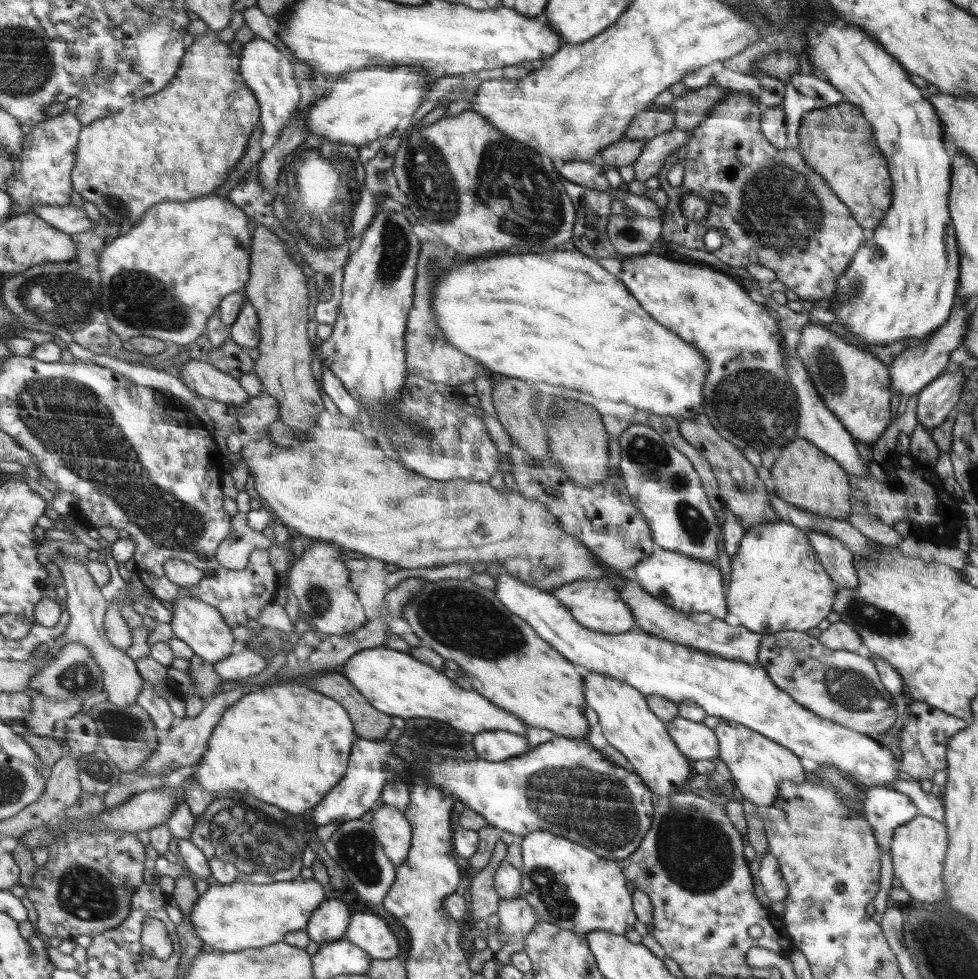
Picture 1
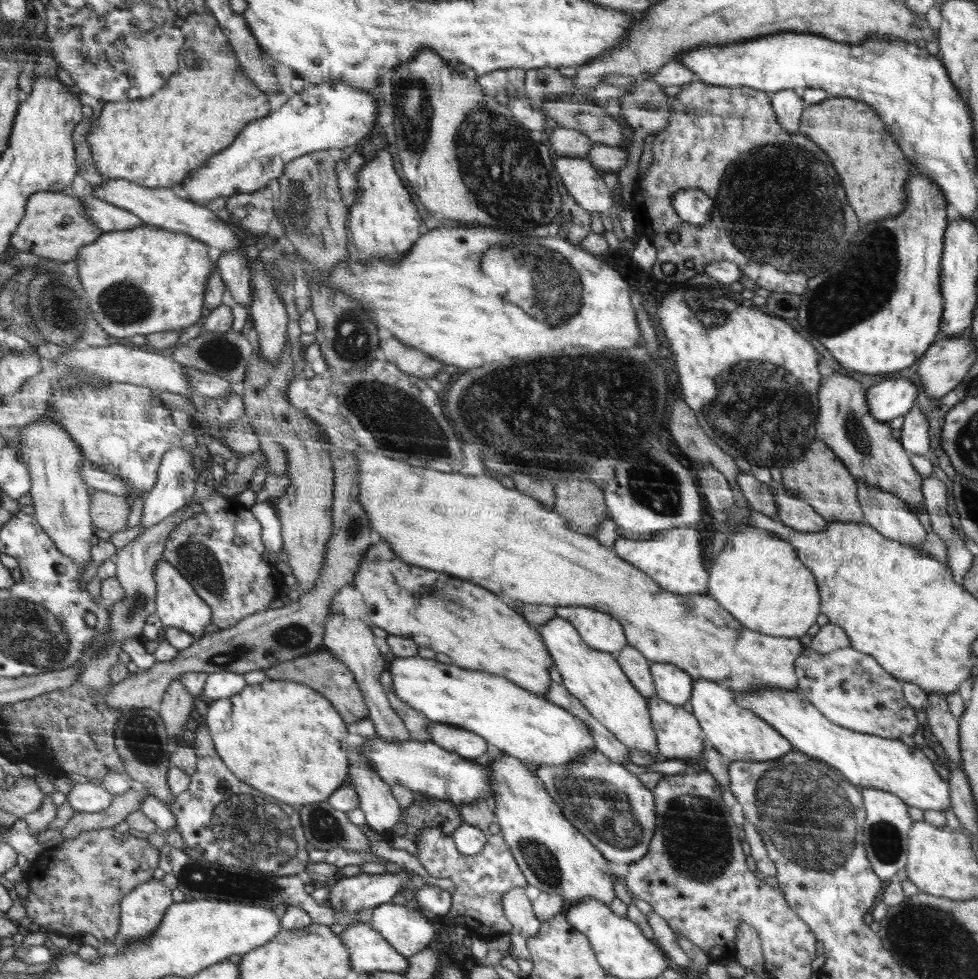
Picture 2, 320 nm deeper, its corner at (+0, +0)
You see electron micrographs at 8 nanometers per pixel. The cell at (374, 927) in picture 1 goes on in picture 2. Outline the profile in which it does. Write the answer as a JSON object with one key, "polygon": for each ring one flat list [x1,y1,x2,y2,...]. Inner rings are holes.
{"polygon":[[384,903,372,910,370,926,406,958,414,956,434,940,436,932,428,918,409,904]]}

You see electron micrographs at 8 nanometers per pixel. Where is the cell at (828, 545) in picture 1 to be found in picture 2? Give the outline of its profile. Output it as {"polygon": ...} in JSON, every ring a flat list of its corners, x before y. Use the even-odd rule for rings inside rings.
{"polygon":[[776,481,770,484,776,501,778,521,800,532,822,532,827,527,828,520,817,513,811,504,806,504,803,498,786,494,784,486,780,486]]}

